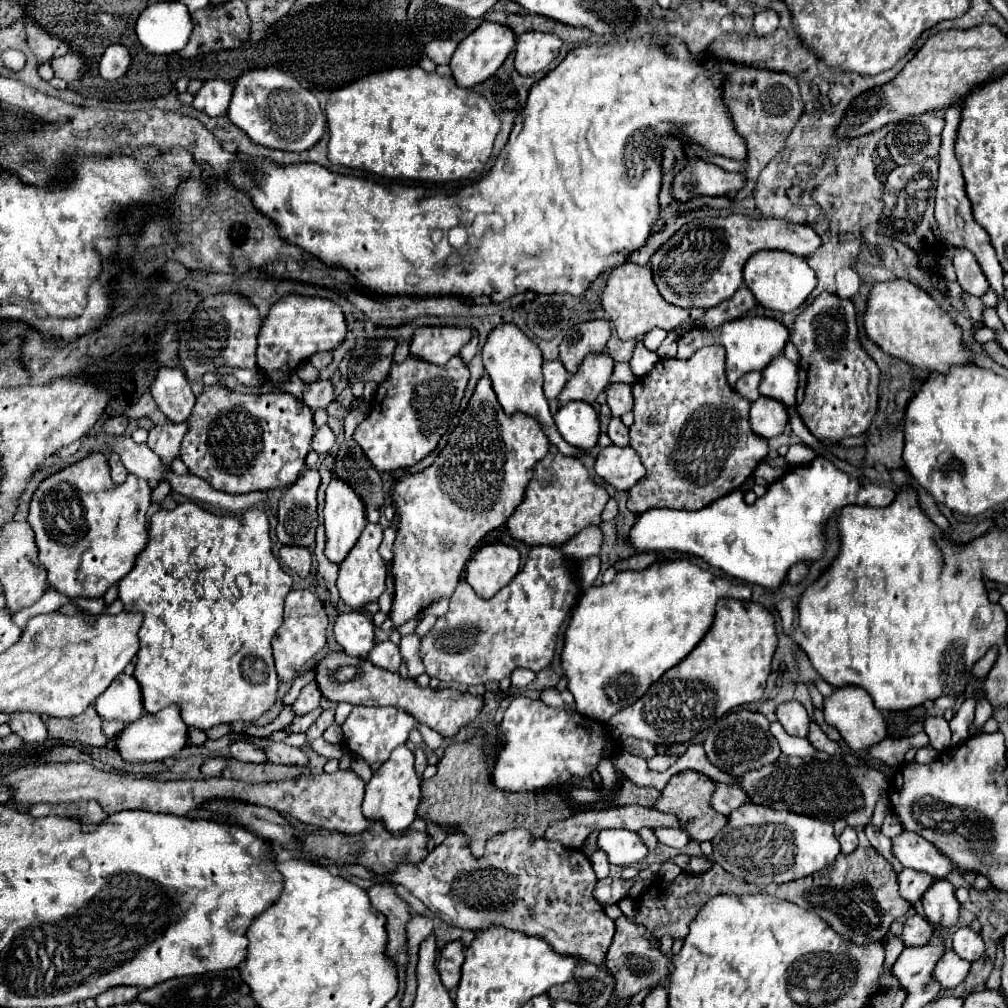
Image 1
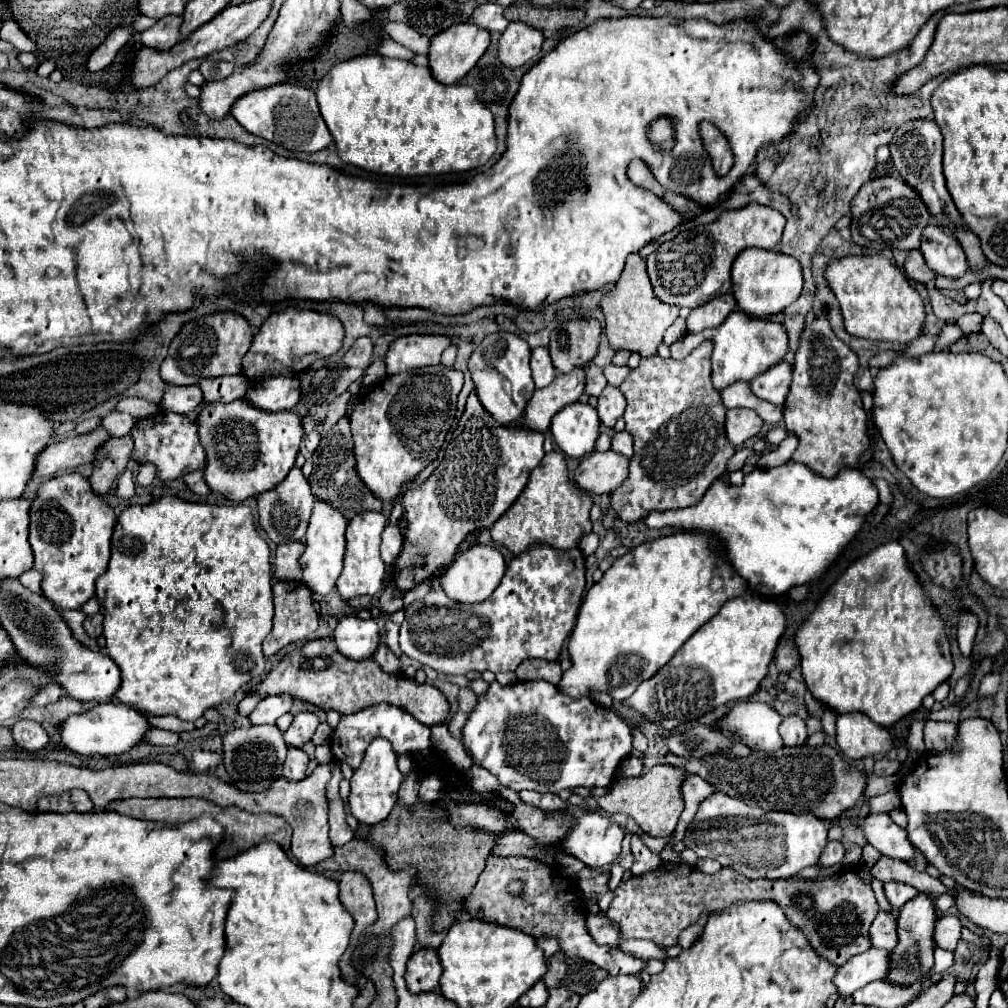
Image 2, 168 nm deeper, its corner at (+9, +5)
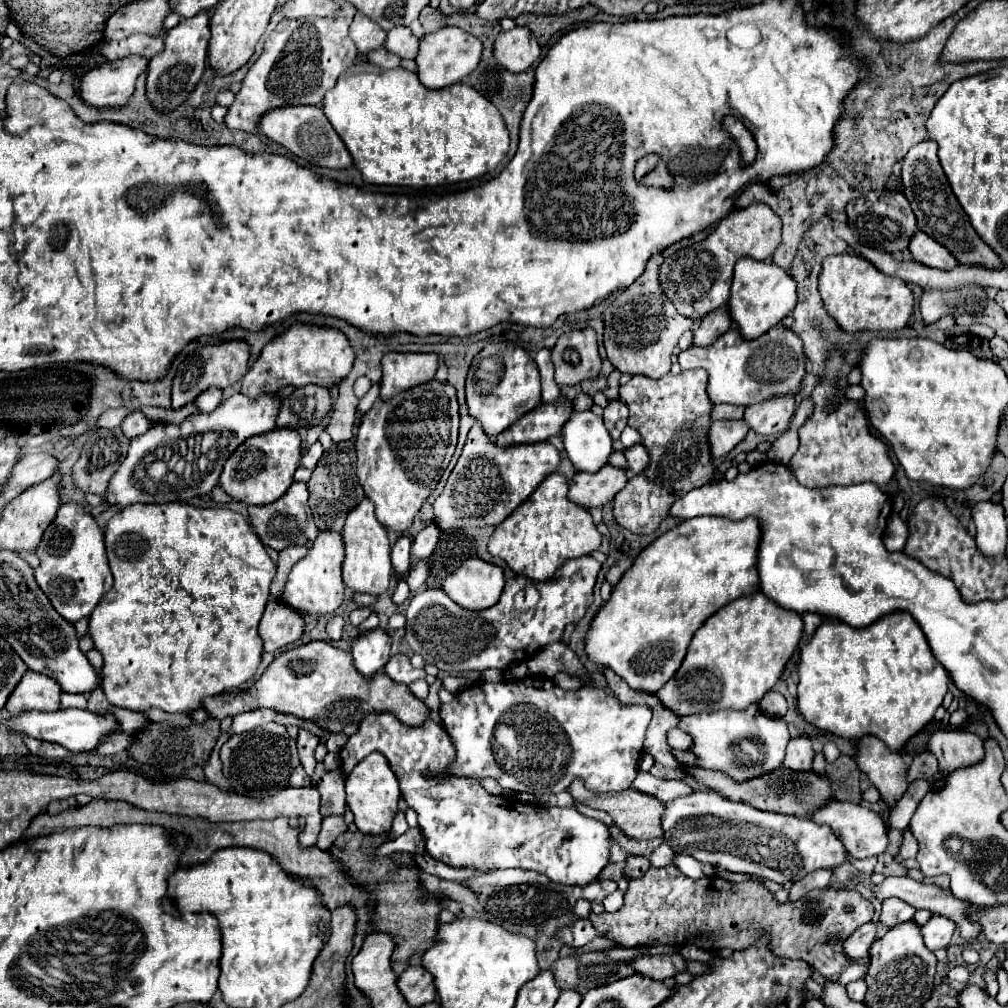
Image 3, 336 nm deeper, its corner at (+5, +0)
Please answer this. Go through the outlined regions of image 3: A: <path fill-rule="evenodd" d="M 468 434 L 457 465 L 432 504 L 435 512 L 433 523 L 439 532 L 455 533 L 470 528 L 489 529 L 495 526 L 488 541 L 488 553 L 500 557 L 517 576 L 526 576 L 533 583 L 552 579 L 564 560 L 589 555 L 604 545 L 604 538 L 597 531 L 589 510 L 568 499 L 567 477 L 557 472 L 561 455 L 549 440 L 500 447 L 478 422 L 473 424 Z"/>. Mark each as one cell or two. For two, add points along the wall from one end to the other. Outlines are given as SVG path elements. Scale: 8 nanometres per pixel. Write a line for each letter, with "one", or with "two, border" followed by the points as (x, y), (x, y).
A: two, border (556, 472), (553, 471), (548, 474), (524, 501), (495, 526)

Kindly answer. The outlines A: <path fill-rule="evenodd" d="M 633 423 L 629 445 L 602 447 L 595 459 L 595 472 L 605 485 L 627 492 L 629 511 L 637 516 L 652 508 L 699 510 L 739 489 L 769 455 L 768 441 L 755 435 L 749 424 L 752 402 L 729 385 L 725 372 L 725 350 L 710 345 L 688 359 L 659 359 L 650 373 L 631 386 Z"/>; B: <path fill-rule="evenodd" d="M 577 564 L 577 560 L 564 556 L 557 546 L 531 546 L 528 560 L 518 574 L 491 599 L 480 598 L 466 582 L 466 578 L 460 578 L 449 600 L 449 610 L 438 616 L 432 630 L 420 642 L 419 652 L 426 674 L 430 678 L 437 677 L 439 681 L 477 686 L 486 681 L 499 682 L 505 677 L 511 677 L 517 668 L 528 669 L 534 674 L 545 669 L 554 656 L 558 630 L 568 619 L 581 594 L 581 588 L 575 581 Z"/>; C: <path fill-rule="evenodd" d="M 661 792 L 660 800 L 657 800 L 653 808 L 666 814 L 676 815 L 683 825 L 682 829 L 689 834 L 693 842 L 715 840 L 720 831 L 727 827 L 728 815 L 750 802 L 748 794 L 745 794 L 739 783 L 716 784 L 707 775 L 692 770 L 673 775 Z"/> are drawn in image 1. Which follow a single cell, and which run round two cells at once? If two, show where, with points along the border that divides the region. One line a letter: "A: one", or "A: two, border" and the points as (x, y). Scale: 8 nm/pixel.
A: two, border (629, 443), (640, 457), (645, 473), (627, 492)
B: one
C: two, border (717, 784), (712, 792), (710, 801), (719, 812), (727, 816)

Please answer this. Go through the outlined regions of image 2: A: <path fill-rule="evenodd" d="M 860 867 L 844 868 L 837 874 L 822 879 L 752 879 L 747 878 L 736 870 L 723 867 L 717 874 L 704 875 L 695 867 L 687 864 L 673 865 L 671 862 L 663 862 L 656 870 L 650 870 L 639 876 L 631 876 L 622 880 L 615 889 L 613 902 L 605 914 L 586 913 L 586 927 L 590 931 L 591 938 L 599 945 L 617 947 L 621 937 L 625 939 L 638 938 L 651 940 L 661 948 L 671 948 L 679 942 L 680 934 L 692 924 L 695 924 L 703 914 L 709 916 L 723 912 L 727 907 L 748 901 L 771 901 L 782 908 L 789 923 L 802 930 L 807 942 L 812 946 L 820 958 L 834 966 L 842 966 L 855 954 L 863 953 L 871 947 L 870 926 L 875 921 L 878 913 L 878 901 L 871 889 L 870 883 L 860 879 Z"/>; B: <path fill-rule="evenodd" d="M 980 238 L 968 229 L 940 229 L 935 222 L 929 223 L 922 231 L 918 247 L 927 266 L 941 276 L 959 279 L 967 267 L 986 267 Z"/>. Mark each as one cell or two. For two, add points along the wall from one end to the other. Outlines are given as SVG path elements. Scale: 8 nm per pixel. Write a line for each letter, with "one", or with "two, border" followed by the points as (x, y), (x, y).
A: two, border (603, 915), (616, 927), (622, 936)
B: two, border (953, 231), (965, 254), (968, 266)

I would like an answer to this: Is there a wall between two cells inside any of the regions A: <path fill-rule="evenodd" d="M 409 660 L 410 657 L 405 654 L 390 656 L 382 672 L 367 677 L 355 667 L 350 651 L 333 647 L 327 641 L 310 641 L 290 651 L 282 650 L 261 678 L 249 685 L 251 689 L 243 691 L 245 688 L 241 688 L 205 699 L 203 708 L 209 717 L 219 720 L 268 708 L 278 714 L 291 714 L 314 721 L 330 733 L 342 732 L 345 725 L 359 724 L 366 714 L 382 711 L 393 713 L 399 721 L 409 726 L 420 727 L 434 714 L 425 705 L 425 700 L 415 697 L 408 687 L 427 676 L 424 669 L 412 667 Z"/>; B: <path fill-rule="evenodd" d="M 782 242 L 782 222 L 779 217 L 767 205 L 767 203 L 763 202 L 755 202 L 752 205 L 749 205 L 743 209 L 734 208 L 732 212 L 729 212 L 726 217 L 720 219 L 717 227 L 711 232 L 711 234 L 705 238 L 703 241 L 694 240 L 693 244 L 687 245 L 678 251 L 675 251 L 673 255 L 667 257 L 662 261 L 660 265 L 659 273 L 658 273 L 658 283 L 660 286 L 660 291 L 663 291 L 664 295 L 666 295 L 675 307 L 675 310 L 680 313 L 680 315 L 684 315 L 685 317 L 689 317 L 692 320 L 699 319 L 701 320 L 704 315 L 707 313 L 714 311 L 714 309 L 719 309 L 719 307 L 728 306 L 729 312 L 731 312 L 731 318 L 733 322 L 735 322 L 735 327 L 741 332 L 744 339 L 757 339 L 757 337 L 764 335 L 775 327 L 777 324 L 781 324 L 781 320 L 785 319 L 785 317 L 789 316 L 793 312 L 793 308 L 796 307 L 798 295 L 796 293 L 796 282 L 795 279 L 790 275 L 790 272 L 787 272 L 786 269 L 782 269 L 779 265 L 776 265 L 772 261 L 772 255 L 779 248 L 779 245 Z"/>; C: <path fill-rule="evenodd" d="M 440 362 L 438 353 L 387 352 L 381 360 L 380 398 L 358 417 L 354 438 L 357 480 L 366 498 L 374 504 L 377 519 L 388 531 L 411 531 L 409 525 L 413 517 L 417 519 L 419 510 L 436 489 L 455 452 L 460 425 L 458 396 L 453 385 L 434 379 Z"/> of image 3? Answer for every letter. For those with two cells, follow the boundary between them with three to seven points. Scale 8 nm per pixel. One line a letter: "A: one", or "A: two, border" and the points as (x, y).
A: two, border (382, 672), (392, 680), (407, 686)
B: two, border (770, 259), (757, 260), (751, 256), (744, 255), (734, 264), (728, 305)
C: two, border (433, 378), (400, 390), (390, 398), (380, 398)

